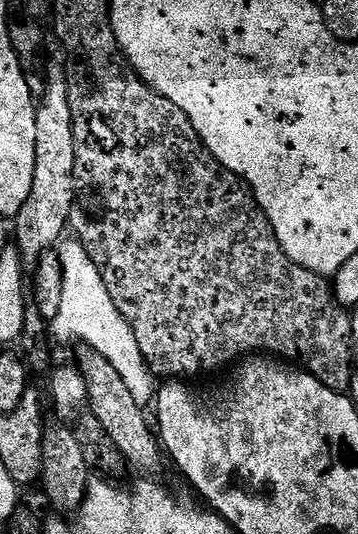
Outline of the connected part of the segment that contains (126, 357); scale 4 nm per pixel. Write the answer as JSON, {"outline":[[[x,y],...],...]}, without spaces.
{"outline":[[[74,237],[68,238],[58,248],[58,252],[65,277],[65,289],[61,296],[61,313],[57,313],[57,317],[50,320],[50,330],[52,327],[63,339],[79,339],[75,341],[82,341],[97,353],[101,353],[101,357],[105,357],[109,365],[113,365],[113,369],[121,373],[121,381],[125,381],[129,393],[133,393],[133,401],[141,405],[150,404],[157,395],[156,376],[147,368],[145,357],[141,357],[137,337],[133,337],[133,329],[113,305],[109,289],[105,289],[105,281],[93,265],[89,253],[85,253],[79,240]]]}

